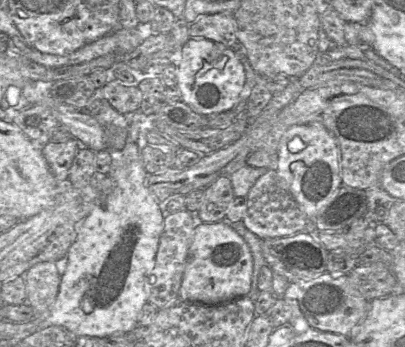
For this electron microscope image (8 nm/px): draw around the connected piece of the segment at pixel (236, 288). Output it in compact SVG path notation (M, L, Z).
M227 221L197 222L189 247L179 298L215 305L246 296L251 289L253 258L245 240Z

